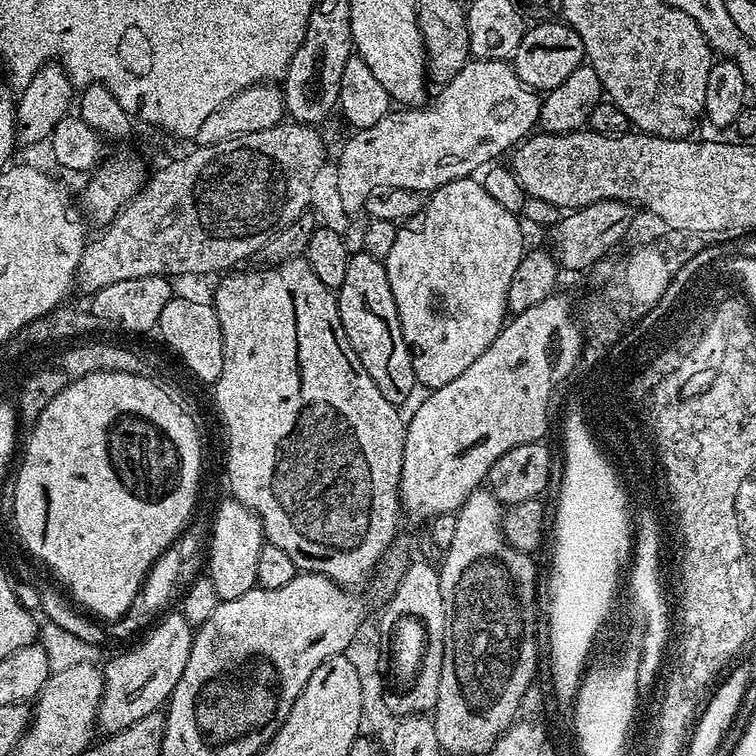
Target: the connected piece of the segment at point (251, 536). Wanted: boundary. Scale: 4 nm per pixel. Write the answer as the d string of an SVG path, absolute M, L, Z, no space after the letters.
M235 498L227 499L221 502L216 521L211 521L206 553L206 574L214 582L220 601L242 598L242 594L257 587L258 554L266 542L260 519Z

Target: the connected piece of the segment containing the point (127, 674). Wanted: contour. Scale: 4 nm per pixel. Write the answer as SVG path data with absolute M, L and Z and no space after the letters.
M180 610L162 620L140 640L145 639L137 648L118 653L108 665L103 665L104 693L96 715L101 733L120 732L138 722L138 718L161 711L172 699L174 686L178 686L178 678L182 678L182 670L186 670L186 658L190 658L194 628Z

